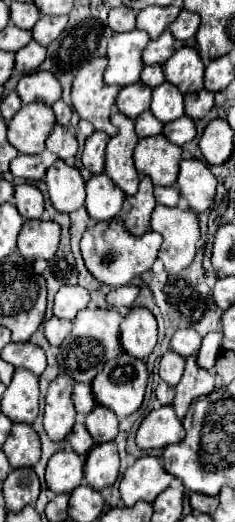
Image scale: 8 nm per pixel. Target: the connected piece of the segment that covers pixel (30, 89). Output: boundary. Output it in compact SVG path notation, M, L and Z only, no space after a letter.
M37 70L19 80L17 94L21 96L23 104L43 102L51 106L61 98L61 84L55 76L51 76L51 72Z

